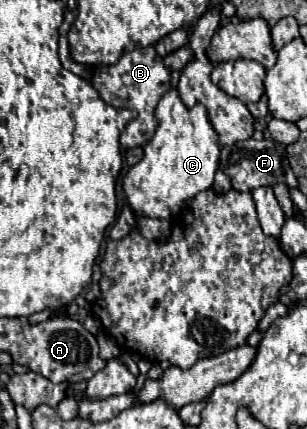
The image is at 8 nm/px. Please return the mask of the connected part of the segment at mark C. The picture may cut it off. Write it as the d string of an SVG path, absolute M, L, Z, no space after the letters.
M171 89L163 99L159 101L155 109L155 119L157 119L157 129L151 141L145 145L145 157L133 165L127 175L123 177L123 193L127 197L129 207L133 209L135 217L153 217L153 219L169 219L177 215L183 207L187 207L187 201L193 199L197 193L209 189L213 185L215 171L219 167L219 145L217 145L217 133L213 131L207 111L201 103L197 103L193 109L187 109L177 91Z

